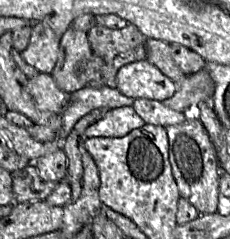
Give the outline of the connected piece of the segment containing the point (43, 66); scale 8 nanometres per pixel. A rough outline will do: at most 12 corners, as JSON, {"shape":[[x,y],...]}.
{"shape":[[44,22],[31,24],[23,59],[52,74],[61,38]]}

